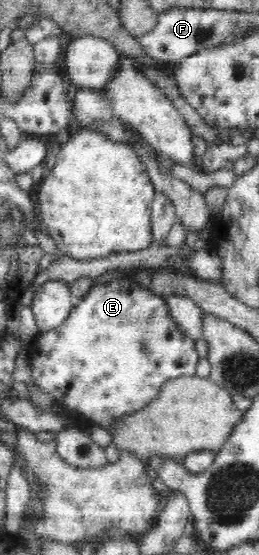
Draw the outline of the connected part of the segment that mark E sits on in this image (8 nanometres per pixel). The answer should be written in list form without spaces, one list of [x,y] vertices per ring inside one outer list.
[[[130,277],[92,287],[72,307],[68,320],[60,328],[40,333],[27,346],[34,384],[44,393],[50,393],[58,403],[66,405],[82,428],[101,426],[112,434],[116,419],[139,411],[160,396],[160,390],[168,380],[196,375],[199,359],[195,342],[179,328],[170,312],[166,299]]]

